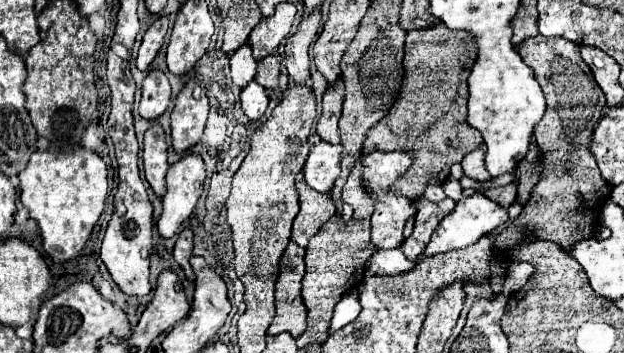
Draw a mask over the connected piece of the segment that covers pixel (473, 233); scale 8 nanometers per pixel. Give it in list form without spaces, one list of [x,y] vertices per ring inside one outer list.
[[[448,179],[444,183],[444,189],[446,189],[446,195],[456,201],[456,207],[450,215],[446,215],[440,221],[440,225],[436,227],[436,231],[434,231],[428,247],[426,247],[426,253],[422,253],[422,255],[434,255],[434,253],[444,253],[444,251],[452,251],[452,249],[464,249],[464,247],[476,243],[482,235],[494,231],[496,227],[500,227],[502,223],[508,221],[508,211],[502,205],[488,199],[484,193],[474,193],[472,197],[462,197],[460,195],[462,187],[456,179]]]

